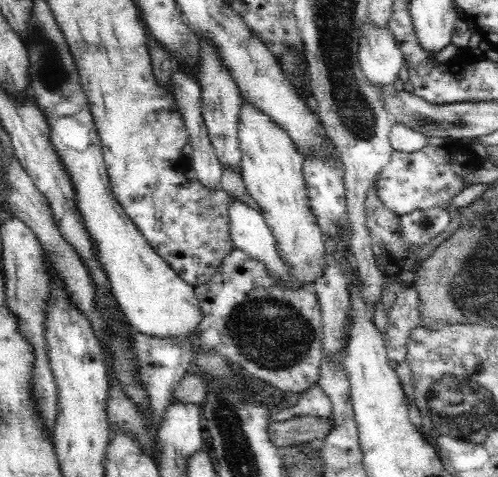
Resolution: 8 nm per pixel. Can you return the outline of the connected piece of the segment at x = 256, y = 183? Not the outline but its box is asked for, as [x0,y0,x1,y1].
[237,100,330,289]

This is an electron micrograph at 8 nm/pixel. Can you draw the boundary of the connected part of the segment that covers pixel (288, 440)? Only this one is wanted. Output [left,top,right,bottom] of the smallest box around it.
[268,416,334,448]

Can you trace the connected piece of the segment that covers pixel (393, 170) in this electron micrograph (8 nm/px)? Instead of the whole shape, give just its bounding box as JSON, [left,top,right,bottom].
[372,141,482,216]

